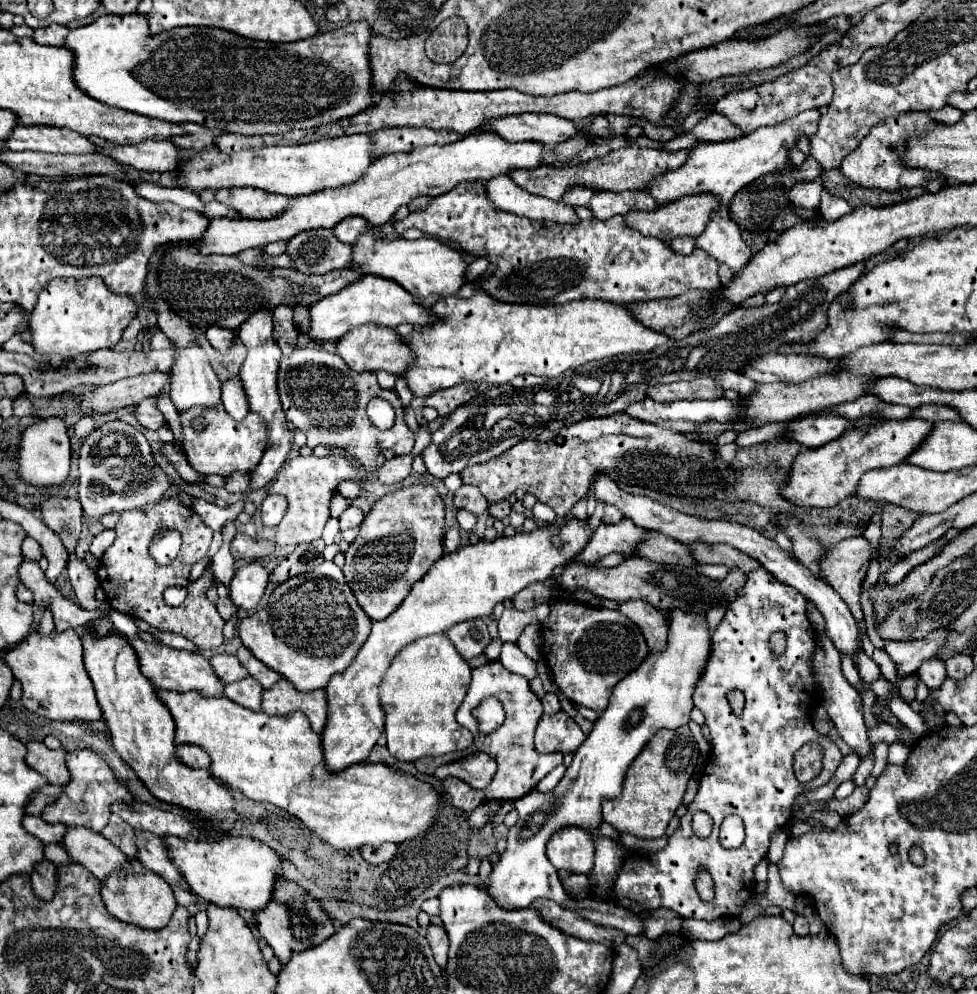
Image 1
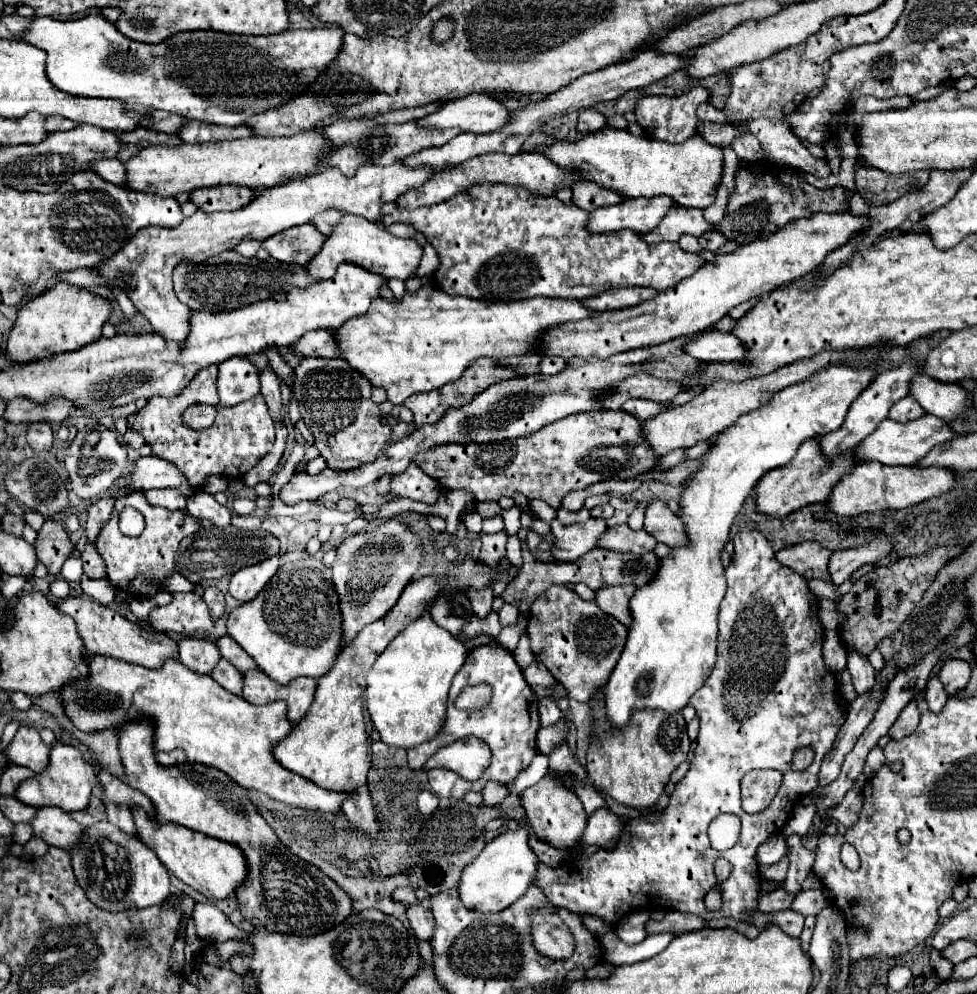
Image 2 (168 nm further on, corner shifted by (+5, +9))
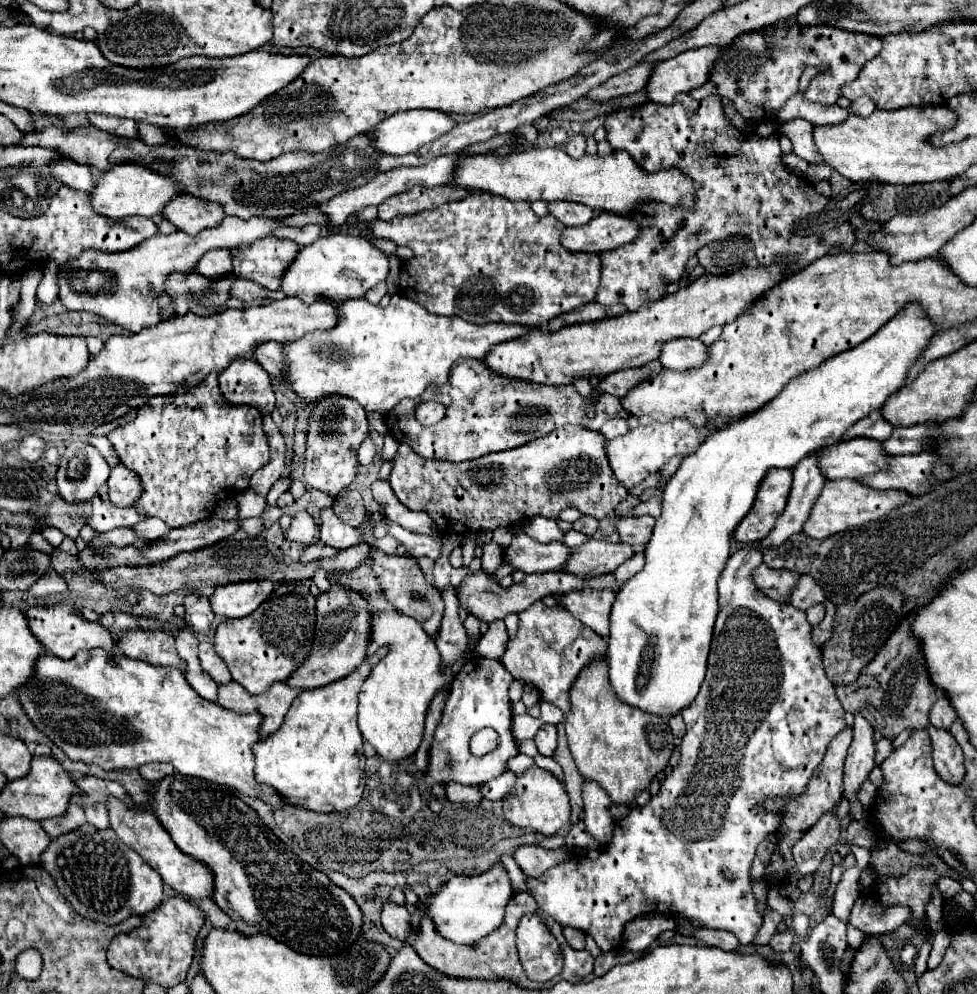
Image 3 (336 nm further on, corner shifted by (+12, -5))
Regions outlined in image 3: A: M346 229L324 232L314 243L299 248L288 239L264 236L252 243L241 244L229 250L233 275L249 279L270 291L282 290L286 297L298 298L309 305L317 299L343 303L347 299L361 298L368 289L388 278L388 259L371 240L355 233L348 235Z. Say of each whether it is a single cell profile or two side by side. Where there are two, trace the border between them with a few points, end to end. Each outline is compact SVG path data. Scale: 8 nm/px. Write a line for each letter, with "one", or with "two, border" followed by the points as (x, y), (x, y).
A: two, border (299, 248), (280, 274), (279, 289)

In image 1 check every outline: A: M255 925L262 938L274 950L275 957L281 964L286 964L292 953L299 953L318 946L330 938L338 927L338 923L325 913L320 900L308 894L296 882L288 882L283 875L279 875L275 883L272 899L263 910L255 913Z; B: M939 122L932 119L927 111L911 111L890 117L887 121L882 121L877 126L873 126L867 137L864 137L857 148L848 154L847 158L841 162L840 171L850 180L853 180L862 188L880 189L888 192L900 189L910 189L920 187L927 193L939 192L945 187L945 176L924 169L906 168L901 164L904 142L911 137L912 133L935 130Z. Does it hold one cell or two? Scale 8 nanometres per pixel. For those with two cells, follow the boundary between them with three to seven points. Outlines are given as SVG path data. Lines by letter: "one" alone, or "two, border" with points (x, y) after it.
A: one
B: one

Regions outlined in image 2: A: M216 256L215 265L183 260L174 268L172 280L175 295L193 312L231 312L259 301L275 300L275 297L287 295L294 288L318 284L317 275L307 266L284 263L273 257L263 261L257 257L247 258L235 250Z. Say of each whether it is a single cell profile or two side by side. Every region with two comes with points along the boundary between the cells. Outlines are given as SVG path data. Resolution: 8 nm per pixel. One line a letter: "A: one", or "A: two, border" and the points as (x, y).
A: one

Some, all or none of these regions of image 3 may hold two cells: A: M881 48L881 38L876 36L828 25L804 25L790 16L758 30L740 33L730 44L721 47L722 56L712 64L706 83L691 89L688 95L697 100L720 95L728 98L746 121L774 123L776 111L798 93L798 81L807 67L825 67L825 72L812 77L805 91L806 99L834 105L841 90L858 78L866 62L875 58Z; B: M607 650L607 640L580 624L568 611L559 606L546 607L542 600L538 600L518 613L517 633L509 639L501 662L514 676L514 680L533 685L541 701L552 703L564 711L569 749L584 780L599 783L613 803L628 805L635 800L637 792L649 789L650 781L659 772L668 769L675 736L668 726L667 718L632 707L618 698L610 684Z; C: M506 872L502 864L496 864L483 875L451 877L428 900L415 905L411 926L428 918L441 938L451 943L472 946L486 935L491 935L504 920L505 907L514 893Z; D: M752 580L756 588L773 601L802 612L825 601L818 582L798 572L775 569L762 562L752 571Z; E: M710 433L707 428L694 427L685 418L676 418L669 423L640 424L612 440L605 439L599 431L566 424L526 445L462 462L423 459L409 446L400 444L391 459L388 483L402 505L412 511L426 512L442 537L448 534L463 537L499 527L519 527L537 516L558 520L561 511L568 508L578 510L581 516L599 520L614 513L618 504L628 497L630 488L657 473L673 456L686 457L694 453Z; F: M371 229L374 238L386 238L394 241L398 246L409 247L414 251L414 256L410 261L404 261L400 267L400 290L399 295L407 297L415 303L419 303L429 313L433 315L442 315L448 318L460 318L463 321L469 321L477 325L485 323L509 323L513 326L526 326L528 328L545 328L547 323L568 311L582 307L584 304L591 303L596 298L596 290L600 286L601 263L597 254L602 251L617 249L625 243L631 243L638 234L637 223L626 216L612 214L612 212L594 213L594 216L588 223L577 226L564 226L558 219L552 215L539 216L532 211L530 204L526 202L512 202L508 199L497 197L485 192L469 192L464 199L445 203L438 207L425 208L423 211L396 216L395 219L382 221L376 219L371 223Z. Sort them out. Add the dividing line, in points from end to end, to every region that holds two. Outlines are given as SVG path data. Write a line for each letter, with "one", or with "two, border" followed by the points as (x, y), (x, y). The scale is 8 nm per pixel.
A: one
B: two, border (605, 657), (603, 655), (596, 657), (575, 677), (568, 692), (569, 707), (566, 714)
C: one
D: two, border (801, 575), (788, 593), (787, 603)
E: two, border (607, 440), (604, 443), (604, 453), (607, 457), (608, 466), (616, 480), (628, 490)
F: two, border (564, 226), (560, 231), (559, 241), (568, 250), (596, 253)

